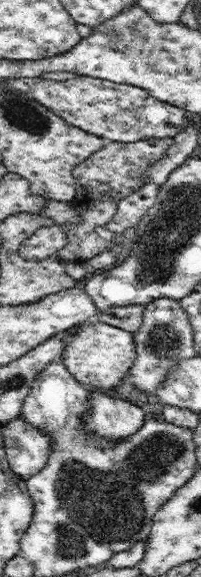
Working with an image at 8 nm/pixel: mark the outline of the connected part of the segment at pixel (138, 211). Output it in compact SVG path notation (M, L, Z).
M144 184L138 191L118 202L116 213L105 227L116 234L129 234L144 214L156 203L158 184Z

